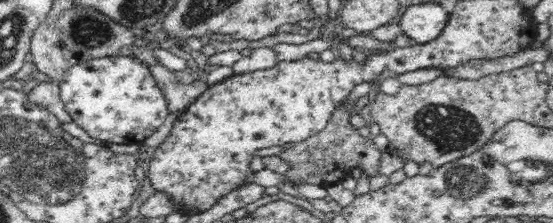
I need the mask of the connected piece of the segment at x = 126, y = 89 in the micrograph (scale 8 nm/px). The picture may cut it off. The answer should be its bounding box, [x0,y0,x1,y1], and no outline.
[58,53,169,144]

